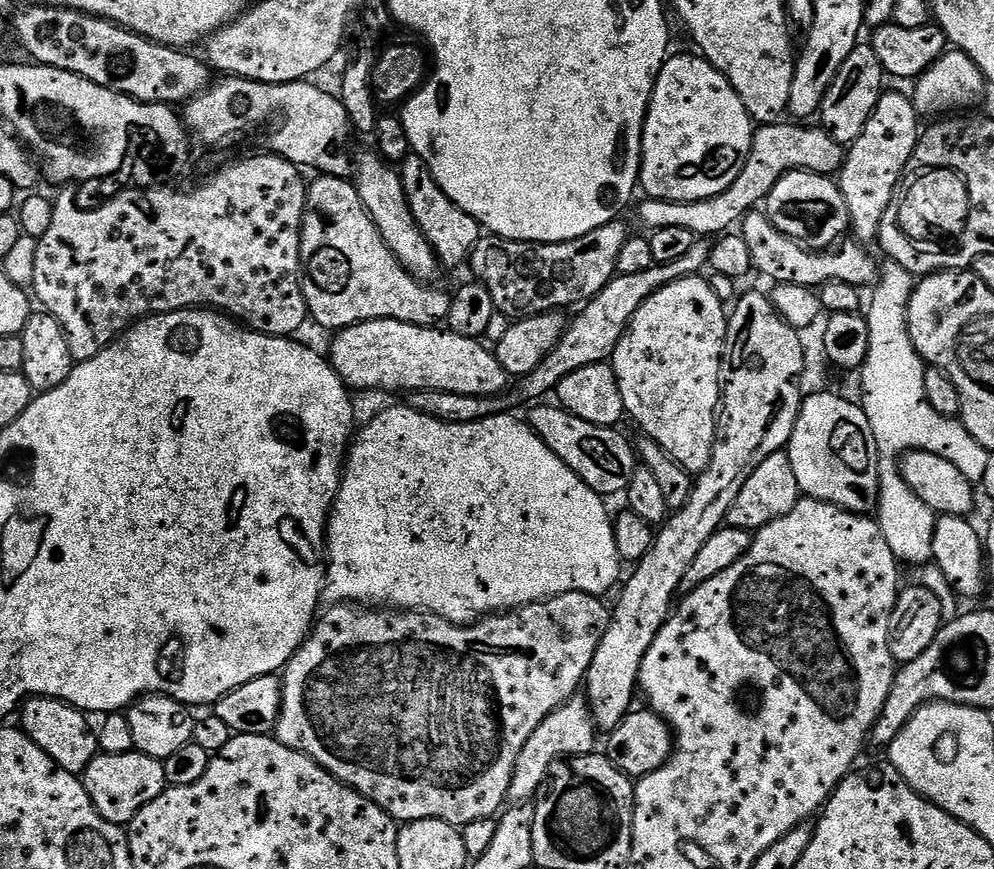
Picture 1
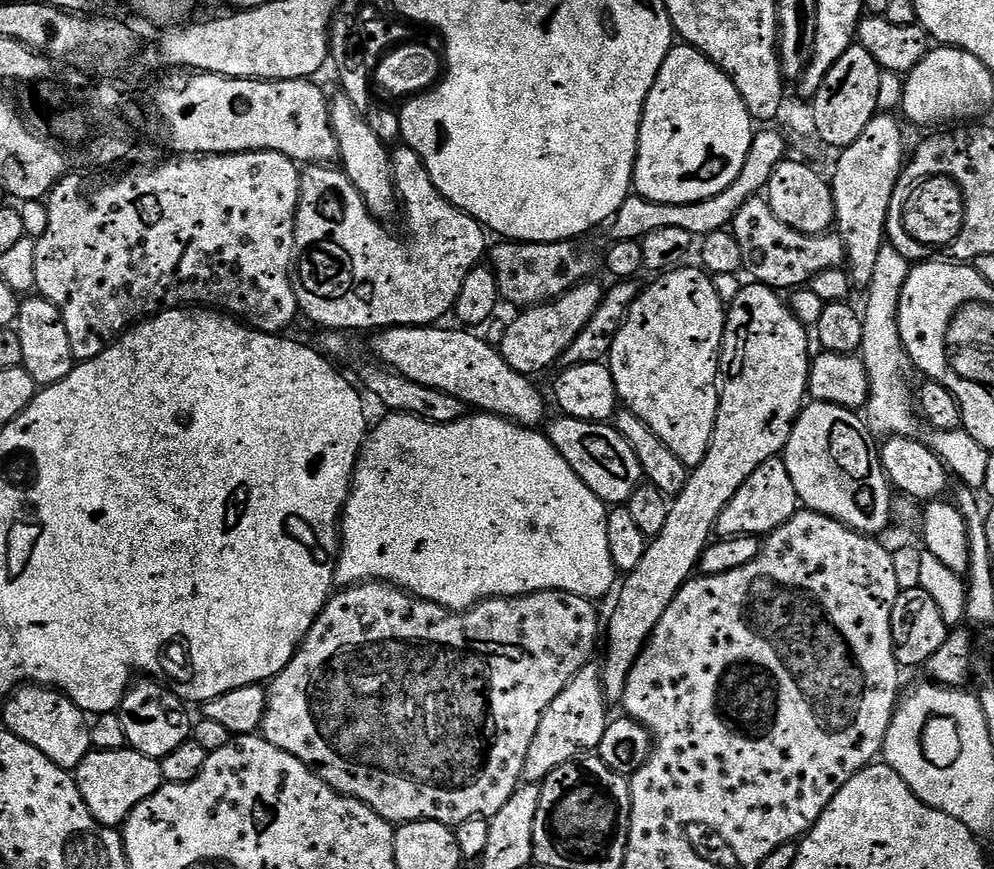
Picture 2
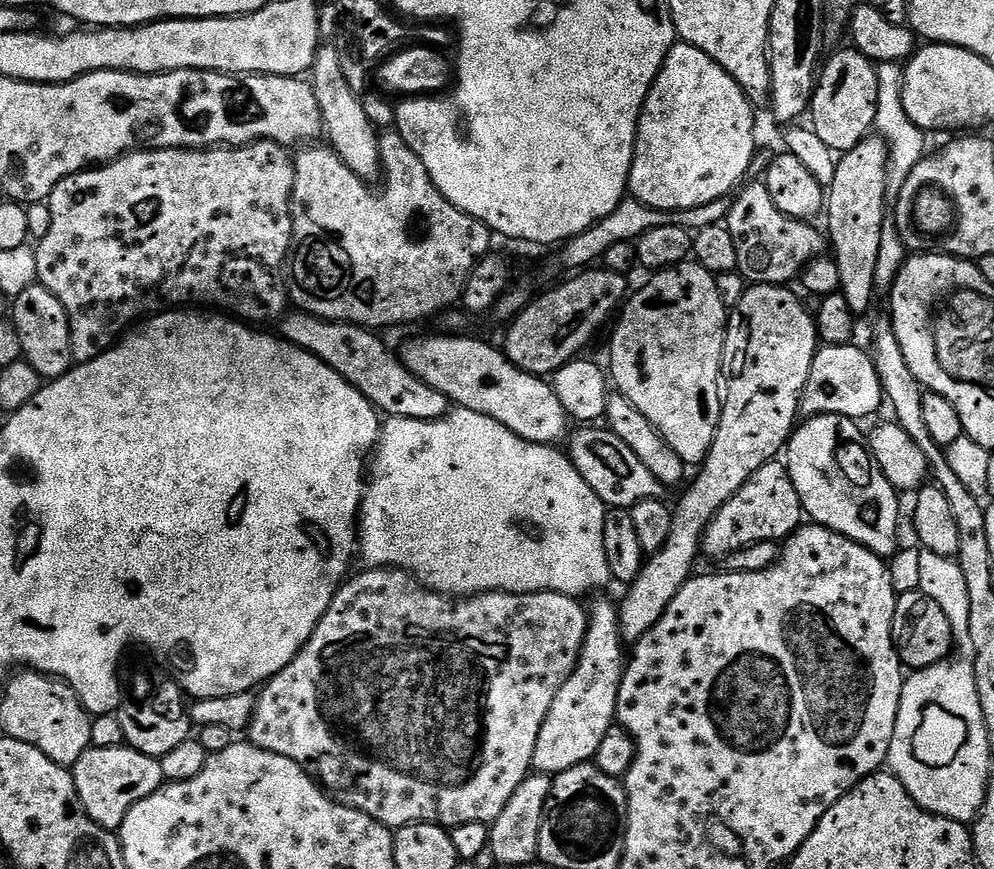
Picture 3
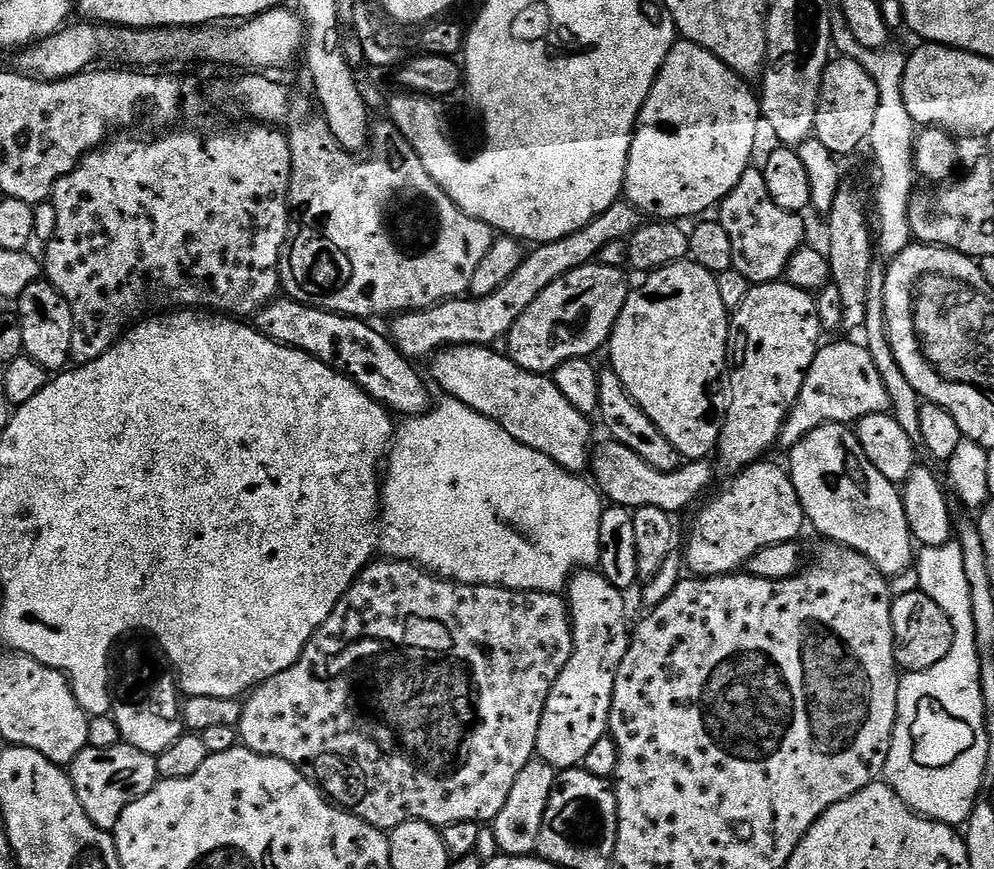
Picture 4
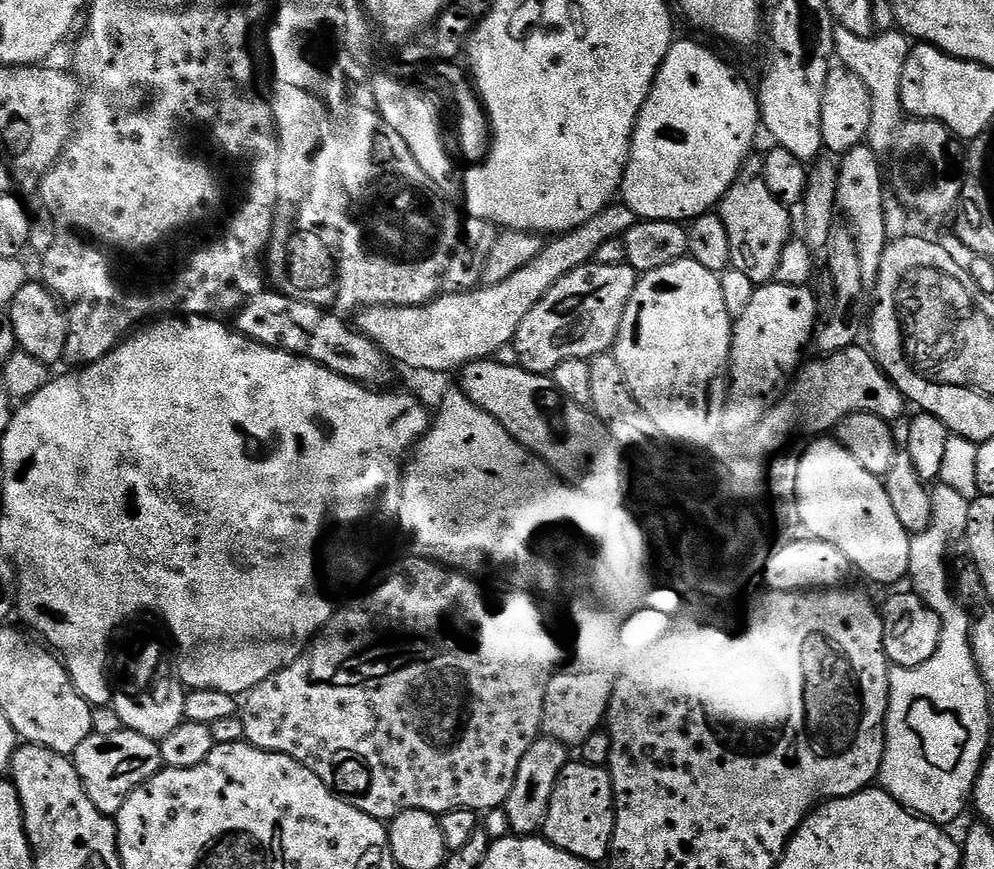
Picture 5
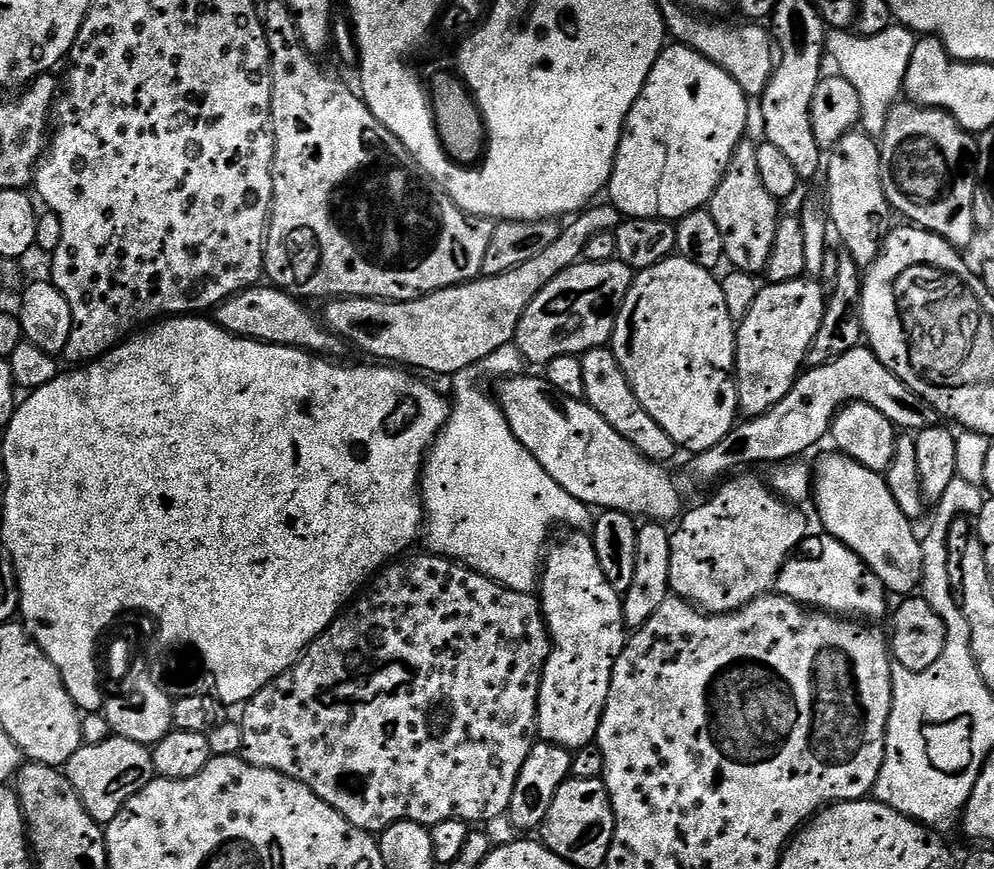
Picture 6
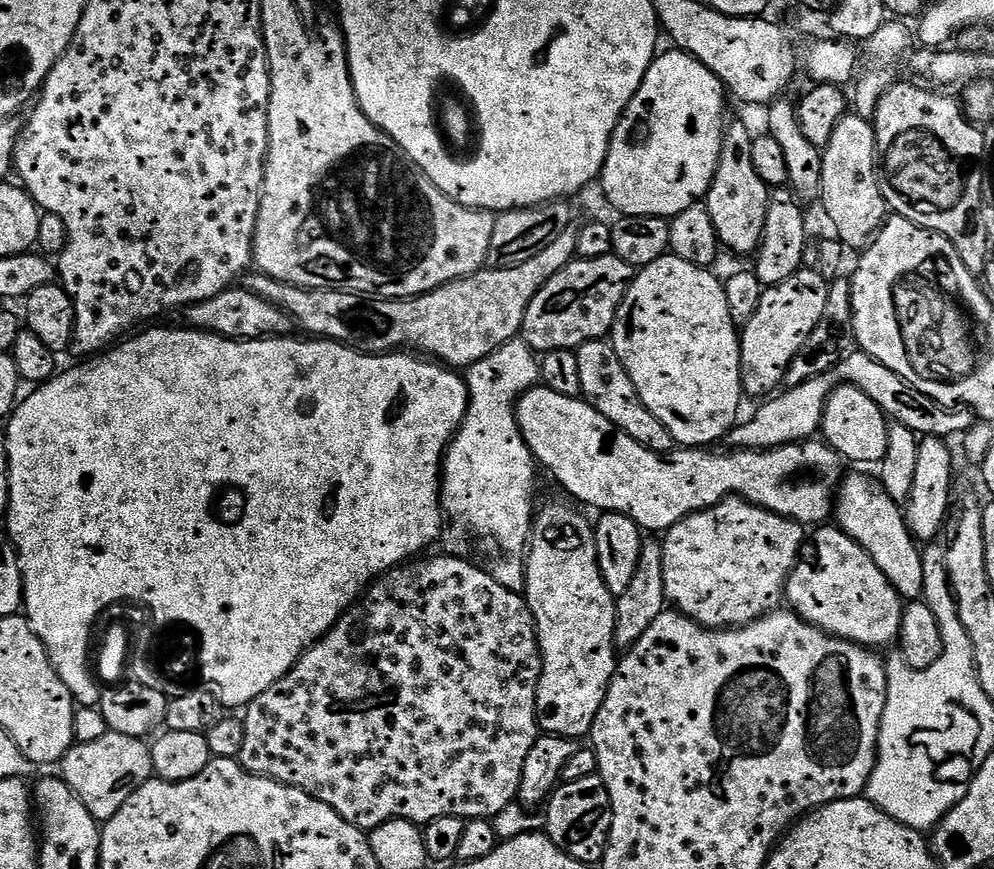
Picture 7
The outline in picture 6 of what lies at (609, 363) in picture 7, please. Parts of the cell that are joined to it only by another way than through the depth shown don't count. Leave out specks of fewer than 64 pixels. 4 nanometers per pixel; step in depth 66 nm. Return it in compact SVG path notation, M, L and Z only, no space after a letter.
M611 347L592 348L580 357L580 361L582 362L582 382L586 386L584 391L586 403L594 410L598 410L598 414L602 414L602 418L606 418L606 422L610 422L610 426L614 426L614 430L618 430L618 434L622 434L622 438L626 438L626 442L630 442L630 446L638 450L638 454L653 460L656 464L663 465L667 465L668 460L674 459L676 452L678 453L674 438L670 438L670 434L666 434L666 430L662 430L662 426L658 426L658 422L650 418L646 406L638 402L638 394L634 394Z

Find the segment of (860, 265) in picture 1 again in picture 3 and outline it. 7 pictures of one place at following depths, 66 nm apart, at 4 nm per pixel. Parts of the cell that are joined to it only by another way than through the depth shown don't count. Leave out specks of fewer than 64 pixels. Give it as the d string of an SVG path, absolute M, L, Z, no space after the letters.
M764 183L747 184L735 193L736 201L731 201L726 217L726 226L730 230L730 238L734 238L734 247L738 253L736 272L741 274L749 285L791 285L811 260L825 255L825 233L821 229L819 232L814 226L815 223L795 220L782 214L782 210L774 206L770 190L766 190Z

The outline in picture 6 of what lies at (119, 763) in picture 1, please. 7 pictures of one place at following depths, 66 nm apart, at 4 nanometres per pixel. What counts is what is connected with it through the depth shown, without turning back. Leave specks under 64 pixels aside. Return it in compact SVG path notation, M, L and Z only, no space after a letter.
M112 735L106 742L81 744L78 751L68 759L66 765L68 781L74 786L84 803L84 809L96 823L106 826L156 776L152 753L145 745L130 742L126 738Z

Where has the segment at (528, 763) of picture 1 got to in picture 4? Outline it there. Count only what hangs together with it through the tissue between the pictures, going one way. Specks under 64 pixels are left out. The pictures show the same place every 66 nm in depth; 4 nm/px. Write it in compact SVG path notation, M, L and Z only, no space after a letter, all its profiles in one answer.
M596 570L577 571L566 585L566 603L572 617L572 653L570 662L566 662L562 674L558 674L550 690L550 698L546 698L546 710L538 726L536 743L536 756L552 768L563 770L583 765L587 752L598 743L598 738L609 735L608 719L614 698L614 682L618 666L622 666L622 658L626 658L630 639L628 608L624 605L624 596L621 589L614 587Z

